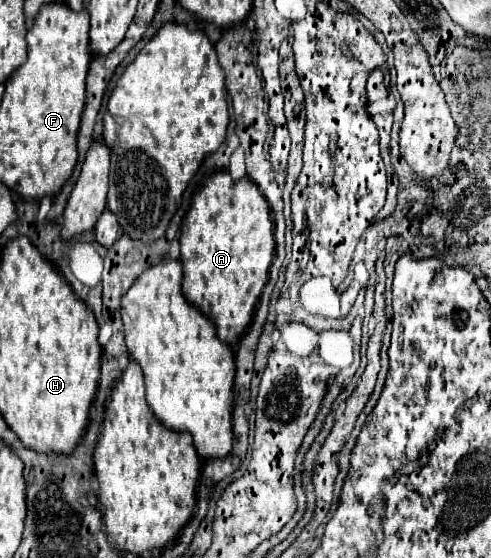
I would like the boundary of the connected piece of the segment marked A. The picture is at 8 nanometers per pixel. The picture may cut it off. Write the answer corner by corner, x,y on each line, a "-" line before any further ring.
226,171
208,177
184,219
180,247
184,297
214,321
220,341
238,341
246,333
256,301
268,283
268,269
276,249
270,207
258,187
248,177
234,181

